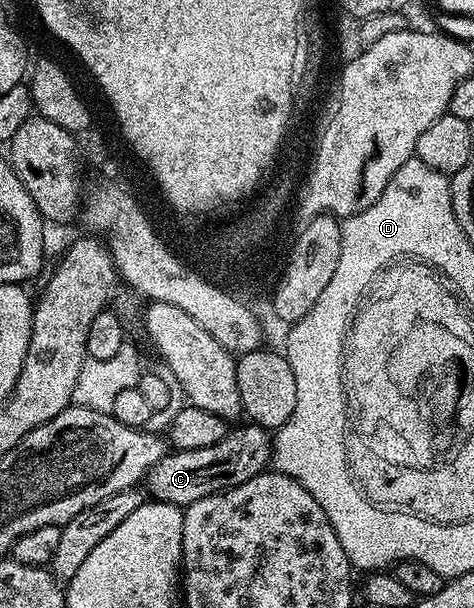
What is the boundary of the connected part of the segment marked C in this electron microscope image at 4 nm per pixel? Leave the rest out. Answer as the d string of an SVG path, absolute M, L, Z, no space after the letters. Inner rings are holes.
M242 422L234 427L213 446L167 451L160 462L152 466L152 470L148 470L144 481L145 491L159 504L185 506L217 492L232 490L240 486L240 482L248 482L248 478L256 478L267 471L272 464L271 433L258 424L249 422Z

